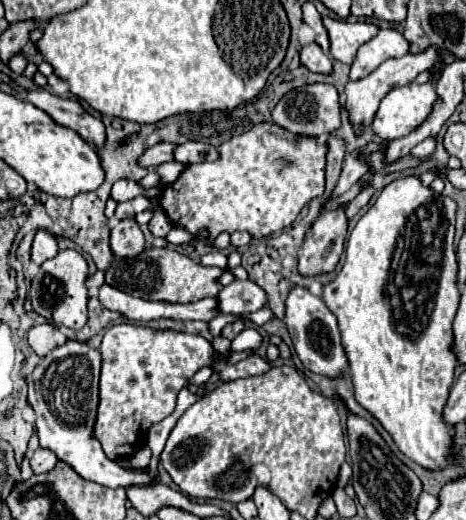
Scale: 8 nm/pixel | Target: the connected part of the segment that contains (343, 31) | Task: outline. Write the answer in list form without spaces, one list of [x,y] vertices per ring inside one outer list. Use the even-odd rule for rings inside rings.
[[[325,16],[323,24],[331,40],[329,54],[343,64],[351,64],[355,60],[359,46],[369,42],[379,32],[379,28],[371,22],[347,22]]]

